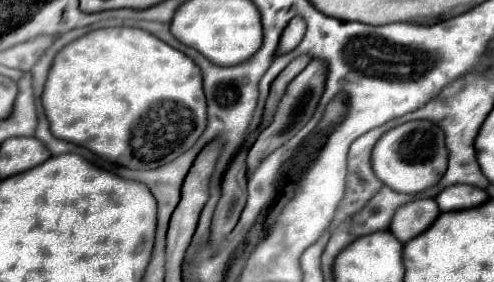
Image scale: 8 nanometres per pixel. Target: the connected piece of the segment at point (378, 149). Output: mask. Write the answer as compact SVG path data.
M413 120L387 130L371 152L375 176L395 192L415 194L433 186L447 168L447 148L441 128L429 120Z

